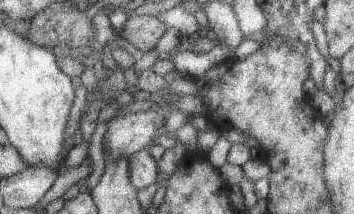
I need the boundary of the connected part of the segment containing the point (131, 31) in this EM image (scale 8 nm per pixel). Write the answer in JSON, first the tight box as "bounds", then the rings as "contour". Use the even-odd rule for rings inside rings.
{"bounds":[120,16,168,52],"contour":[[[134,16],[122,25],[120,35],[126,44],[131,43],[136,49],[146,52],[156,47],[168,29],[168,25],[156,16]]]}

